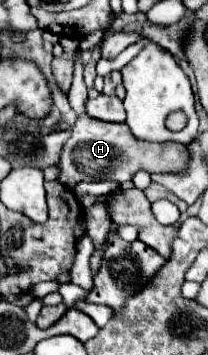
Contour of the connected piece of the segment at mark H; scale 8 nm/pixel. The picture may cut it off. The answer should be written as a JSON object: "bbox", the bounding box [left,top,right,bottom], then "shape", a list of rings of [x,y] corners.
{"bbox":[60,51,188,189],"shape":[[[74,51],[74,87],[68,91],[68,101],[72,109],[78,115],[78,121],[72,127],[72,137],[62,149],[60,155],[60,183],[64,187],[74,189],[76,183],[80,181],[116,181],[124,183],[134,177],[136,171],[148,171],[148,173],[174,173],[180,175],[188,169],[188,145],[168,141],[168,143],[150,143],[150,141],[140,141],[132,135],[130,127],[123,123],[111,123],[106,121],[96,121],[88,115],[84,115],[84,97],[86,97],[86,87],[84,87],[84,65],[82,65],[82,51]]]}

